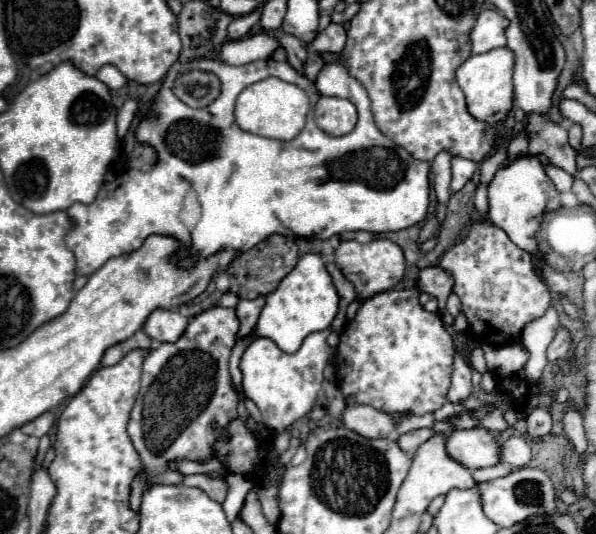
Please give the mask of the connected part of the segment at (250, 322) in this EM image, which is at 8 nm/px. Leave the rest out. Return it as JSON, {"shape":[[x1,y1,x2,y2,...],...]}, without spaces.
{"shape":[[266,297,240,299,240,303,236,305,236,313,238,313,238,319,240,319,238,337,244,337,244,335,252,333,256,321,258,321,258,315,260,315,260,311,264,307,264,301,266,301]]}

